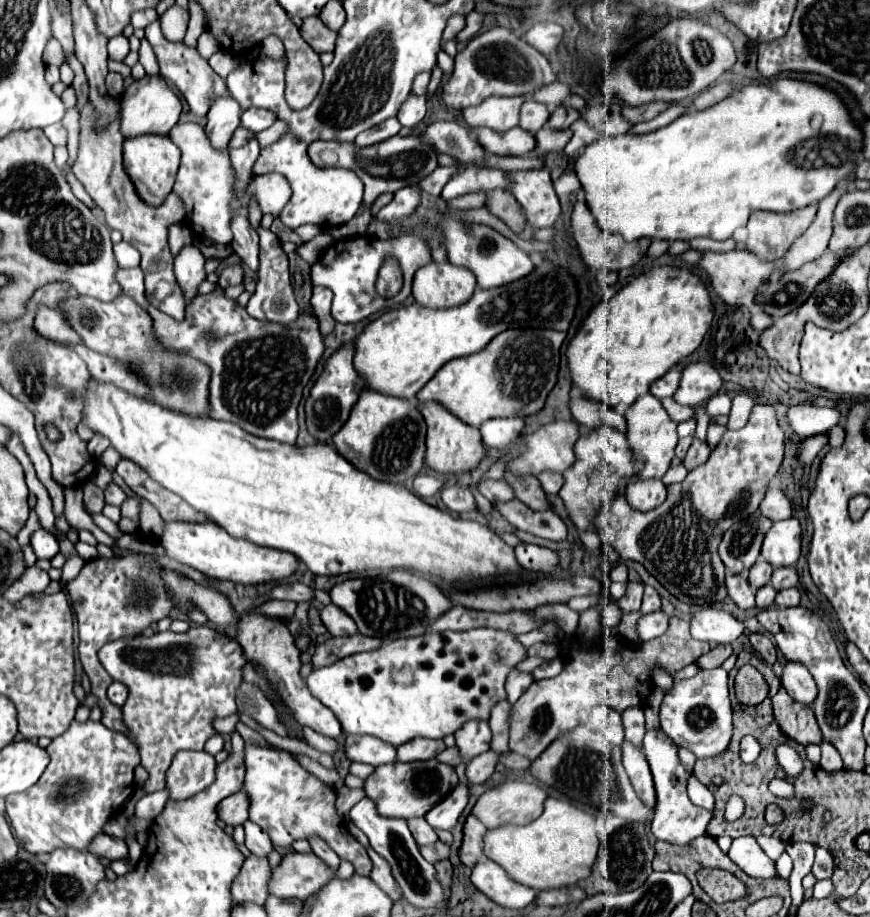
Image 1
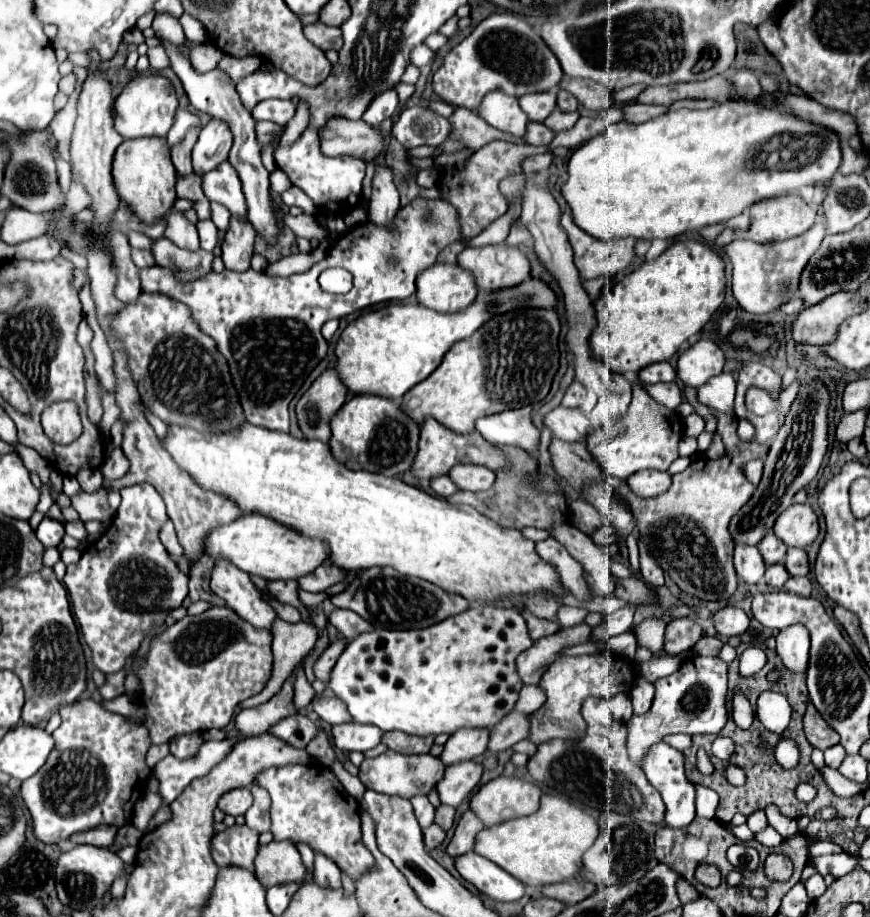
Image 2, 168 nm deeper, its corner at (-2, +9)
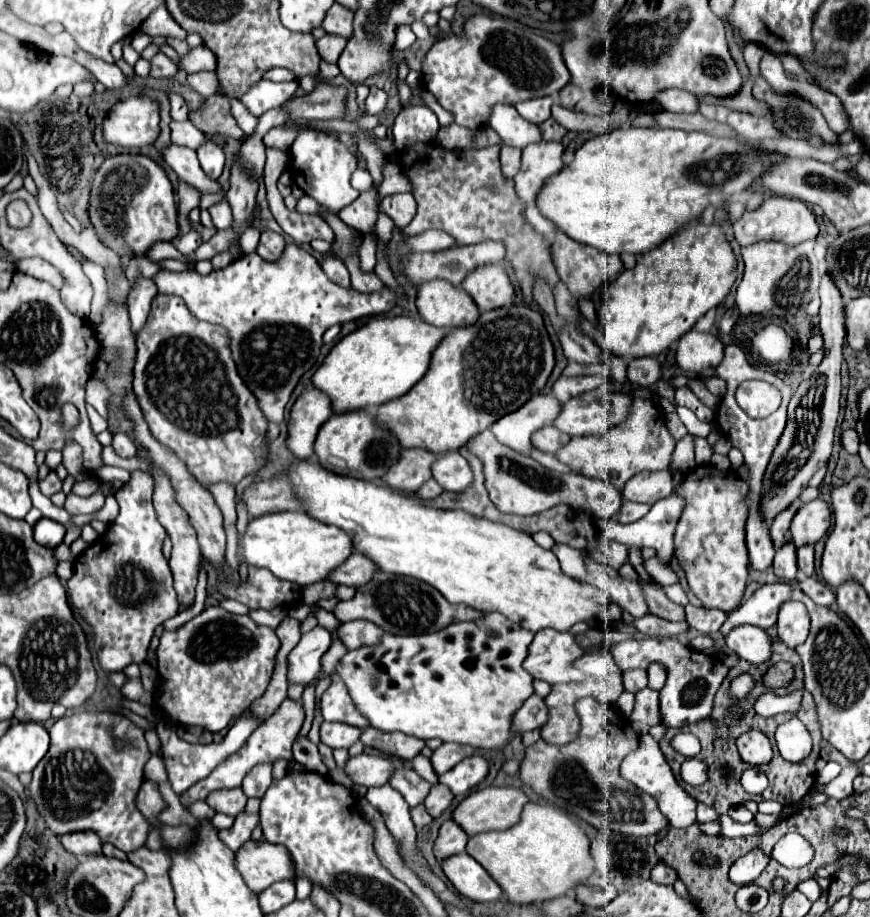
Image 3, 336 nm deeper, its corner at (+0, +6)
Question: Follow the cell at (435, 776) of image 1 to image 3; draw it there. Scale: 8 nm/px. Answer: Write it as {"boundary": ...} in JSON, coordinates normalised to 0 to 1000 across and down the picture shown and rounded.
{"boundary":[[[409,823],[402,826],[395,834],[395,843],[411,856],[421,856],[421,858],[434,858],[446,854],[446,847],[462,836],[457,830],[453,828],[439,828],[439,826],[430,826],[430,823]]]}

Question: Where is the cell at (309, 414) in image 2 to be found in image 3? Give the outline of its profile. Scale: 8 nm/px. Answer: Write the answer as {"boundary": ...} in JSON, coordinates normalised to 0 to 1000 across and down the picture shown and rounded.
{"boundary":[[[361,422],[352,424],[340,435],[333,448],[331,479],[329,479],[329,487],[336,492],[338,498],[356,501],[361,496],[363,472],[379,453],[382,453],[379,435]]]}

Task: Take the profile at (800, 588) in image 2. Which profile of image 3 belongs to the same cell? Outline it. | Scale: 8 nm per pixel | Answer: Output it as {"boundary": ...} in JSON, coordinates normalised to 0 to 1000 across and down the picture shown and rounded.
{"boundary":[[[926,629],[926,631],[922,631],[917,638],[920,638],[920,640],[926,644],[926,649],[929,649],[936,658],[940,658],[940,660],[954,662],[954,660],[959,660],[959,655],[961,655],[959,642],[954,642],[952,636],[947,636],[947,634],[938,631],[938,629]]]}

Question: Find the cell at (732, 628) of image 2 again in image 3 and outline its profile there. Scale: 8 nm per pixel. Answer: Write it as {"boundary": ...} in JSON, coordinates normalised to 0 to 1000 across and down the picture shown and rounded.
{"boundary":[[[864,682],[841,686],[841,690],[834,695],[834,703],[839,706],[839,710],[862,725],[883,723],[887,716],[887,701],[890,697],[880,686]]]}

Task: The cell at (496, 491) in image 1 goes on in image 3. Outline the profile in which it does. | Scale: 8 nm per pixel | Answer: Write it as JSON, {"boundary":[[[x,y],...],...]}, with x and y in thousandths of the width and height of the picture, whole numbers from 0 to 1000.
{"boundary":[[[517,492],[506,496],[497,507],[497,520],[513,535],[533,535],[543,527],[543,514],[538,503],[526,494]]]}

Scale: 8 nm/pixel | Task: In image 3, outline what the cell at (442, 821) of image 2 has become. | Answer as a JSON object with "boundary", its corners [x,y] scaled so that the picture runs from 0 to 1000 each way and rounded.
{"boundary":[[[501,854],[501,856],[497,856],[492,869],[487,871],[487,878],[490,878],[492,887],[501,893],[501,891],[506,891],[506,887],[520,876],[520,871],[522,871],[520,863],[517,863],[513,856]]]}

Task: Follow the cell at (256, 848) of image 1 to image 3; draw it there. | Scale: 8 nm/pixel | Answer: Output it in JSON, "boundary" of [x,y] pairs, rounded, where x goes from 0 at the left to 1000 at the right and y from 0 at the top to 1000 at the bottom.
{"boundary":[[[299,832],[292,834],[285,845],[278,852],[278,863],[283,865],[283,869],[301,869],[306,865],[306,860],[313,856],[313,834],[308,832]]]}

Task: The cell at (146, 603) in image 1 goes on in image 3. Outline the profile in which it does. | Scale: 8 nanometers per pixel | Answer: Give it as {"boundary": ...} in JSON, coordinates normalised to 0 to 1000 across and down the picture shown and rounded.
{"boundary":[[[154,514],[149,525],[131,538],[138,551],[138,562],[131,570],[124,573],[122,581],[117,581],[94,605],[87,607],[85,627],[78,634],[80,655],[103,679],[108,692],[108,708],[117,730],[122,732],[140,732],[149,723],[163,723],[168,719],[168,710],[179,684],[186,682],[191,675],[200,673],[207,664],[202,644],[198,640],[195,618],[191,607],[186,605],[186,594],[193,583],[175,553],[175,538],[177,522],[166,514]]]}

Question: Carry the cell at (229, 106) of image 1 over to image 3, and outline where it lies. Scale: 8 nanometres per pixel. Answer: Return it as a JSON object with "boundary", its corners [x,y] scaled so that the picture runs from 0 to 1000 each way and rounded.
{"boundary":[[[237,154],[228,162],[228,173],[230,173],[230,182],[234,184],[234,189],[241,195],[251,195],[255,191],[255,186],[257,186],[257,165],[246,154]]]}

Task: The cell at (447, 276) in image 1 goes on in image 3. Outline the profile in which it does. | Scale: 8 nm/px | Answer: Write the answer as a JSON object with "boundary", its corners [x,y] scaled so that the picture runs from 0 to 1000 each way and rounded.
{"boundary":[[[492,306],[480,315],[478,335],[483,346],[499,357],[522,359],[522,357],[540,357],[549,350],[549,335],[533,322],[531,315],[515,311],[513,306]]]}

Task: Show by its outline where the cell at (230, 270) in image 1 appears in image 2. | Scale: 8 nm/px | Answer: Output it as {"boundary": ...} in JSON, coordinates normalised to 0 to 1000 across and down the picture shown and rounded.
{"boundary":[[[264,240],[264,249],[257,257],[255,266],[255,284],[262,294],[269,297],[283,297],[287,292],[290,284],[290,266],[292,266],[292,249],[287,244],[278,246],[278,242]]]}

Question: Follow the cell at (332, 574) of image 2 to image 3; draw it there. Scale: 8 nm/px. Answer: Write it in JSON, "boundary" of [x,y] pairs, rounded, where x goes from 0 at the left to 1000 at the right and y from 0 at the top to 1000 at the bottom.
{"boundary":[[[405,603],[405,607],[400,607],[400,612],[389,618],[377,631],[386,634],[389,638],[402,638],[402,640],[416,640],[423,634],[428,634],[428,629],[432,627],[434,618],[430,616],[428,610],[423,610],[416,603]]]}

